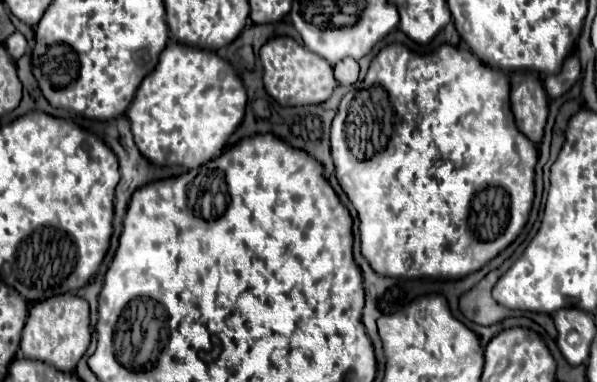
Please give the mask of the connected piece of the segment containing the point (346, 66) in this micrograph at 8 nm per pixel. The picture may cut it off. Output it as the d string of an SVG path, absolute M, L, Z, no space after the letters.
M345 58L335 64L335 80L343 86L351 86L359 78L359 64L353 58Z

